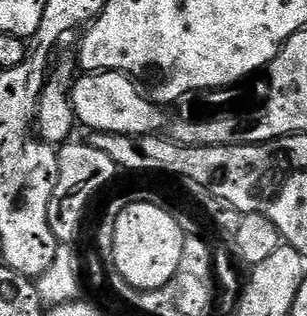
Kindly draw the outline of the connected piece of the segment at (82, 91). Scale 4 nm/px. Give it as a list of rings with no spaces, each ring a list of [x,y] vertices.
[[[92,72],[74,81],[70,97],[77,123],[90,132],[111,132],[129,136],[149,136],[157,133],[162,124],[159,105],[149,95],[141,96],[131,77],[124,72]]]

